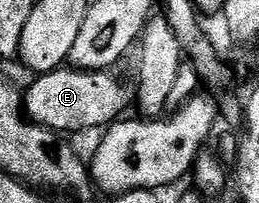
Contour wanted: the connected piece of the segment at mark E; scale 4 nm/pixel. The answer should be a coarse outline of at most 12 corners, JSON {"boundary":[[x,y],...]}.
{"boundary":[[109,70],[32,79],[23,109],[65,136],[108,128],[131,106]]}

